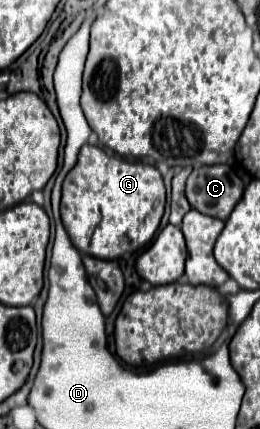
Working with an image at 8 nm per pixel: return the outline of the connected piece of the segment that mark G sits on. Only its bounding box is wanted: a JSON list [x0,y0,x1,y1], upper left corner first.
[63,144,165,260]

